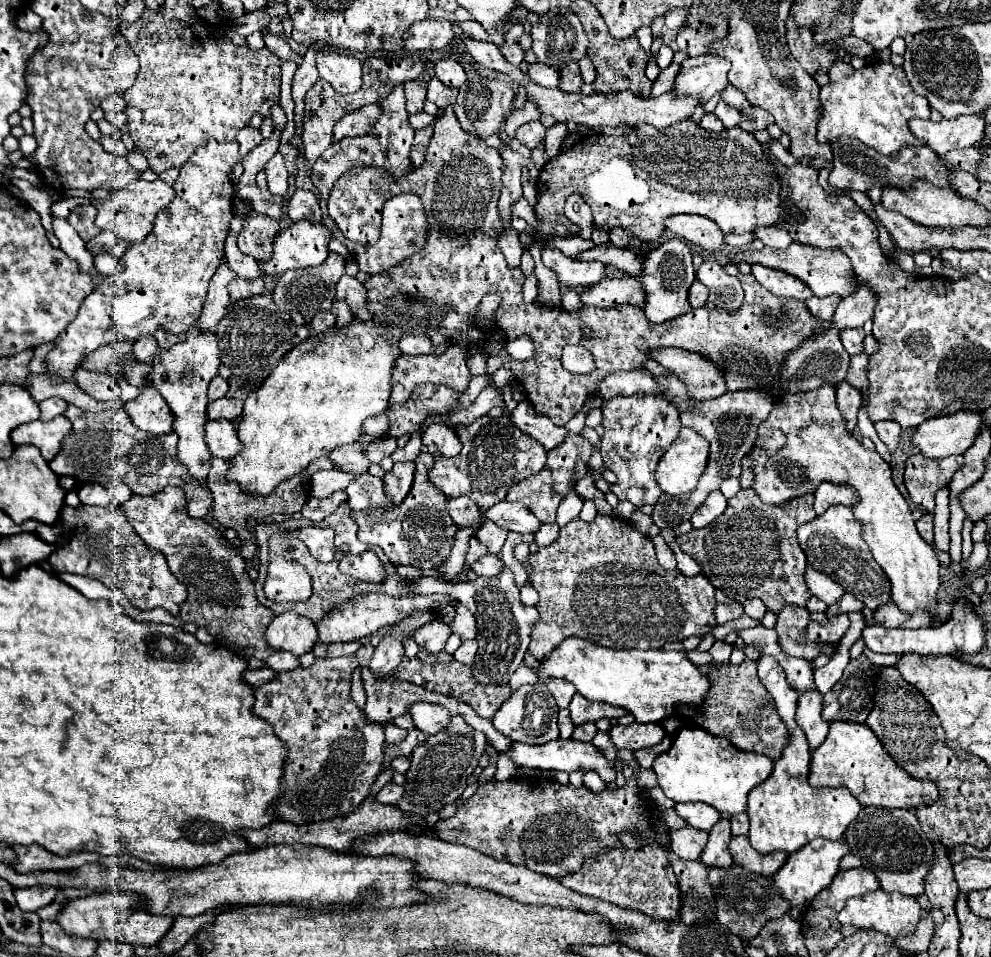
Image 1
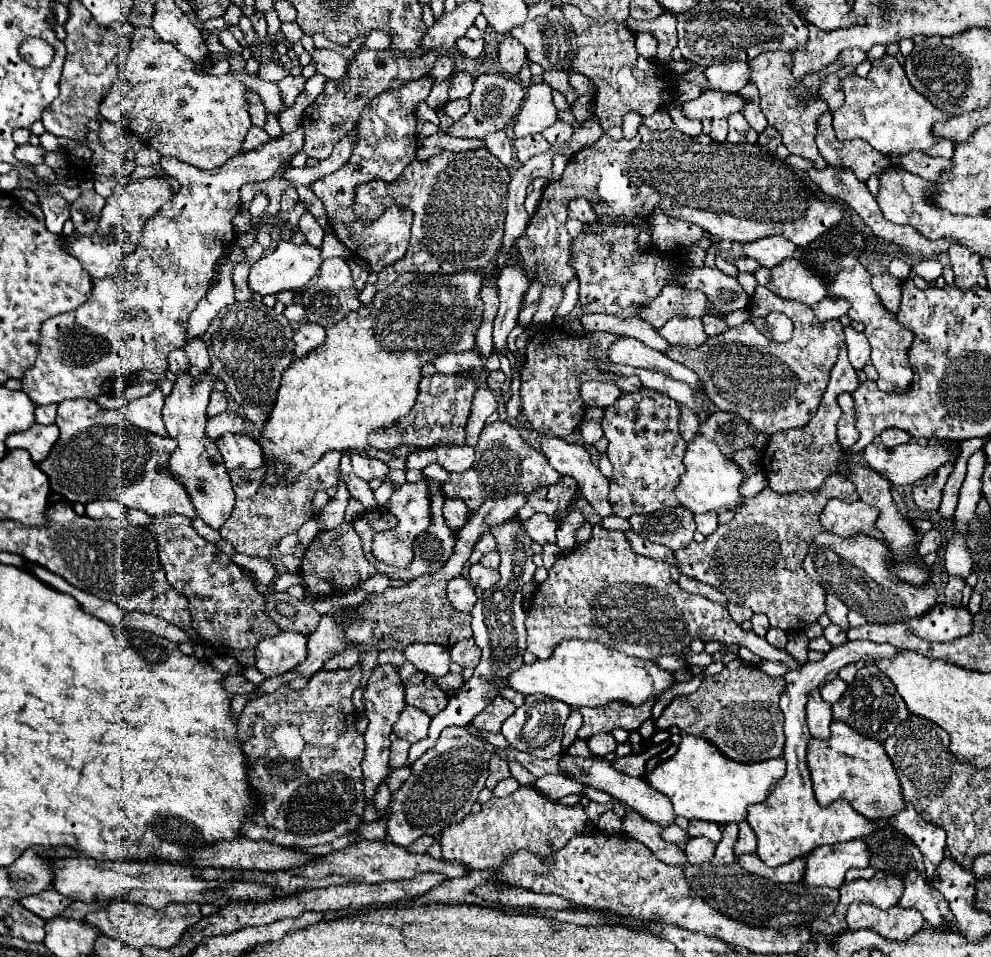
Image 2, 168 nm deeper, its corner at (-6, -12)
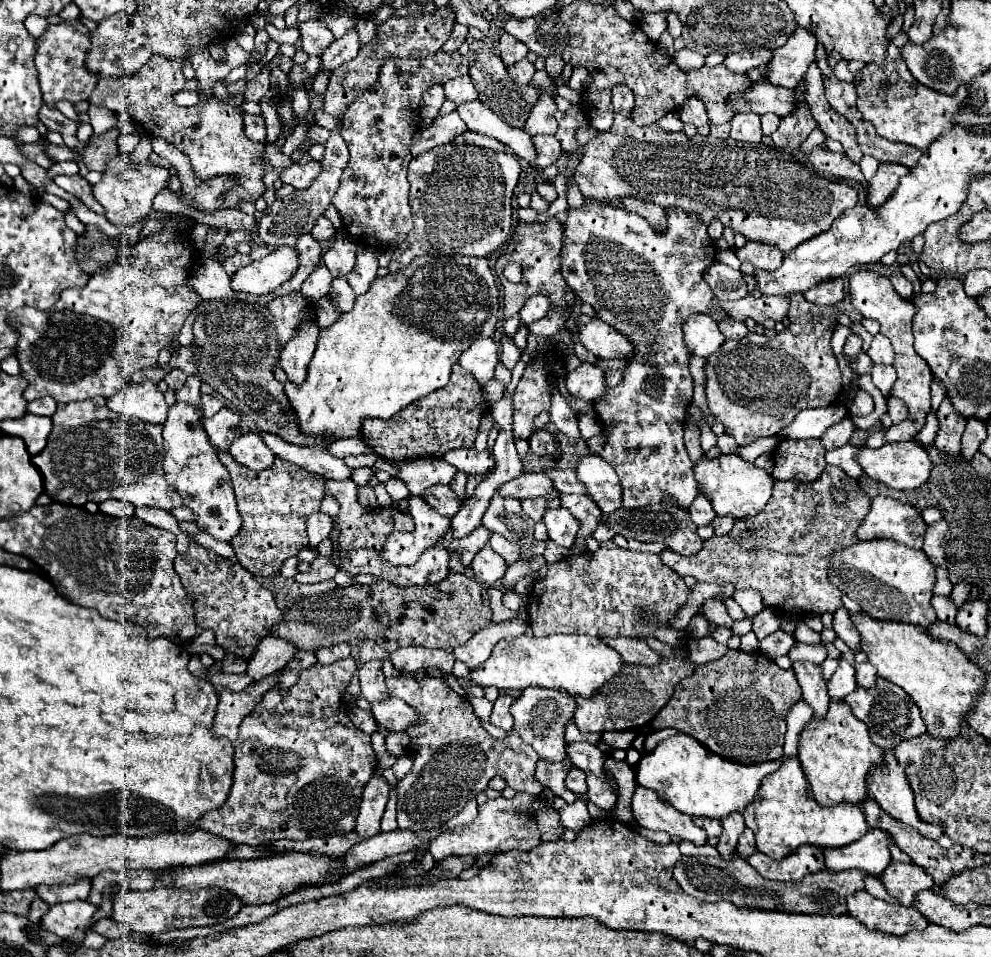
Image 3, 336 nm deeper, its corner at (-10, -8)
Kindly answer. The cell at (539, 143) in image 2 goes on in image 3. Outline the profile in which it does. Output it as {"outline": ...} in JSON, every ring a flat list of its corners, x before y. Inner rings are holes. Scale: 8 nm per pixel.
{"outline":[[534,135,534,149,536,149,536,159,534,165,536,167,548,167,552,163,556,163,558,155,560,155,560,143,556,141,554,135]]}

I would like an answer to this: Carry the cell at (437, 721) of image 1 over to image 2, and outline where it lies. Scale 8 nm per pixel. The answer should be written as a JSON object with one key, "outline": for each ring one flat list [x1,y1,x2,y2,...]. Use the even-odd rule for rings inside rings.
{"outline":[[406,705,400,711,400,717,394,723,392,731,400,739,406,739,410,743,416,743,416,741,420,741,420,739,424,739,428,735,428,725,430,725,430,717,422,709]]}

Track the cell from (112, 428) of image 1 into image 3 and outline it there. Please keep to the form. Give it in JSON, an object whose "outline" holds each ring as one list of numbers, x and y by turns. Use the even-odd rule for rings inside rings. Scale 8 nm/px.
{"outline":[[94,397,90,401,76,401,76,403,60,403,56,413,52,415,54,429,48,437,48,445,42,453,32,457,32,463,44,477,44,491,58,503,78,505,82,507,88,501,106,501,106,499,124,499,136,507,160,507,172,511,174,507,182,505,180,493,166,483,162,471,162,425,148,425,148,423,132,423,118,417,108,405,104,397]]}

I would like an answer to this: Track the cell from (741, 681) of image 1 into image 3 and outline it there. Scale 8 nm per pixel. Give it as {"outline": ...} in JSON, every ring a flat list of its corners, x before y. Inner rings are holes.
{"outline":[[730,649,724,657,696,667,692,677,682,679,676,685,672,699,654,717,652,727,654,729,674,727,686,735,692,735,704,747,712,749,712,753,718,753,724,759,744,763,744,765,754,765,754,763,772,761,772,759,782,757,782,743,784,743,784,733,786,733,786,713,800,697,802,697,800,685,798,685,798,679,792,669,788,669,788,671,780,669,772,659,768,659,762,653,750,655,740,649,736,649,736,651]]}

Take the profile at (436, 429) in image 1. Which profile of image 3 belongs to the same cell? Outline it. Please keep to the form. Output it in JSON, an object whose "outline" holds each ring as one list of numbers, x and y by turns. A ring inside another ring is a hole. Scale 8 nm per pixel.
{"outline":[[474,447,470,449,450,449,444,457,446,463,454,465,458,471,470,475,470,473,490,473,494,469,494,455,490,451,476,453]]}

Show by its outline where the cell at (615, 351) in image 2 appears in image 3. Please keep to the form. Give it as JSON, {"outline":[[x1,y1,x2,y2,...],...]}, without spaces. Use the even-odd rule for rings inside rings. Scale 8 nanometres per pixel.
{"outline":[[592,319,578,327,578,331,582,345,600,359,626,359,636,355,634,343,600,319]]}

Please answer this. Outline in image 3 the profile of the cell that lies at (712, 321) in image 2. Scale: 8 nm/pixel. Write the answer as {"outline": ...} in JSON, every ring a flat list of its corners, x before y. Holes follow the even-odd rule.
{"outline":[[722,319,722,321,718,323,718,329,722,331,722,335,724,335,726,339,742,339,742,337,748,333,746,323,734,321,734,319]]}

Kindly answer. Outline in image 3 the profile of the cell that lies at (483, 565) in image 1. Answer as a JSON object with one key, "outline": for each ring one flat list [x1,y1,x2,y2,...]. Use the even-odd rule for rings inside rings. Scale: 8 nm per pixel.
{"outline":[[484,547,474,557,474,561,472,561,470,567,474,571,474,577,482,585,494,585,506,573,506,561,498,553,494,553,490,547]]}

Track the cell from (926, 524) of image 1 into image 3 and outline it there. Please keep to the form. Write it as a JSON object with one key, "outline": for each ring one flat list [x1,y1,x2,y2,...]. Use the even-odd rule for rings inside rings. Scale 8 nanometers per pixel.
{"outline":[[944,519,928,525,926,537,924,537,924,553,928,555,928,559,934,565,946,565,944,547,946,547,948,539,950,539,950,531,948,531,948,523]]}

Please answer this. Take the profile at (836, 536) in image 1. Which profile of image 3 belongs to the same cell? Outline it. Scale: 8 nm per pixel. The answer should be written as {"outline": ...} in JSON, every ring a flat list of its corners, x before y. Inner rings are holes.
{"outline":[[858,541,830,555,830,583,856,601,862,611,880,621,900,621,918,627,928,627,936,621,932,607,936,573,924,551,898,545,896,541]]}

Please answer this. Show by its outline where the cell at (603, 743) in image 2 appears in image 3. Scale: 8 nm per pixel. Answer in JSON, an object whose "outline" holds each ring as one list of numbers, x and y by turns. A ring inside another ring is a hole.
{"outline":[[622,731,622,733,602,733,602,741,612,749,628,749,632,745,634,731]]}

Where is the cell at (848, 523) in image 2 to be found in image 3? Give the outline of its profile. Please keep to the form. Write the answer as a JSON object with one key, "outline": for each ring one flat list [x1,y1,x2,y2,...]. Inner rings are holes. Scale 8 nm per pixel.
{"outline":[[878,495,872,499,868,515,856,529,858,539,892,539,912,549,922,549,924,529,920,513,906,503]]}

